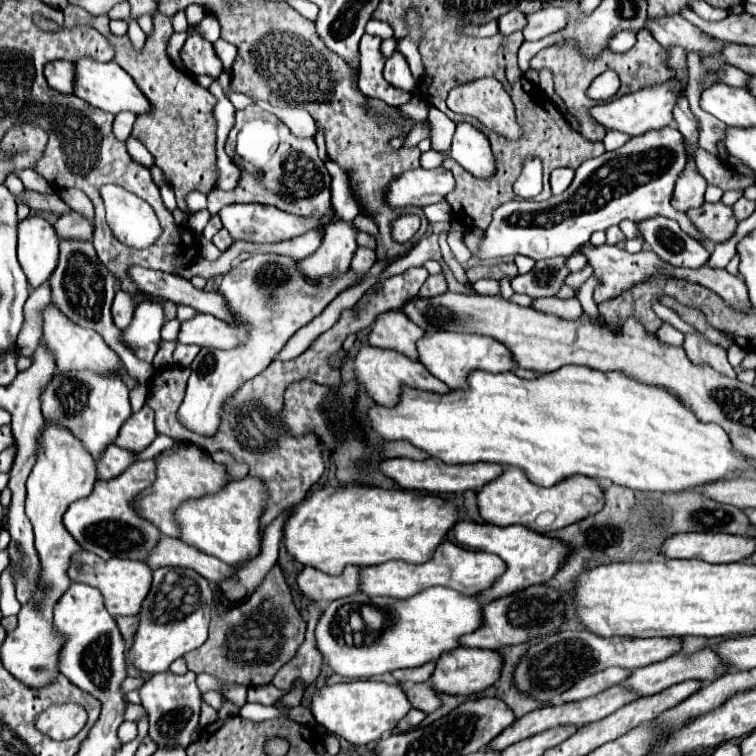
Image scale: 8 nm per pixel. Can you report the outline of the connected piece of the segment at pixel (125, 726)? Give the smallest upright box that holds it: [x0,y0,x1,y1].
[117,721,137,743]

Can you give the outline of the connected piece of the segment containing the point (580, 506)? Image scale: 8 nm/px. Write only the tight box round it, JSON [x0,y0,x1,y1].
[477,467,603,533]

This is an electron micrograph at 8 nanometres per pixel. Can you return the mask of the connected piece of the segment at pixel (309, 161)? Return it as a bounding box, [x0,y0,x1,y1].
[209,103,331,217]

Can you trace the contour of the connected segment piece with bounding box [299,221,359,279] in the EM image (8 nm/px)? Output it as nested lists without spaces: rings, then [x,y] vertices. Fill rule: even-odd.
[[[335,221],[325,225],[321,247],[299,263],[301,271],[313,279],[347,271],[357,249],[357,233],[353,221]]]

